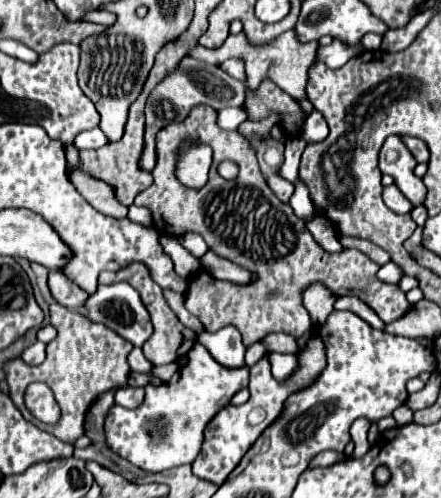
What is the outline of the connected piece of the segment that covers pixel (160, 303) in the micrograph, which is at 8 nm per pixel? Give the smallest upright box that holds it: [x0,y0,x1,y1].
[99,262,195,364]

